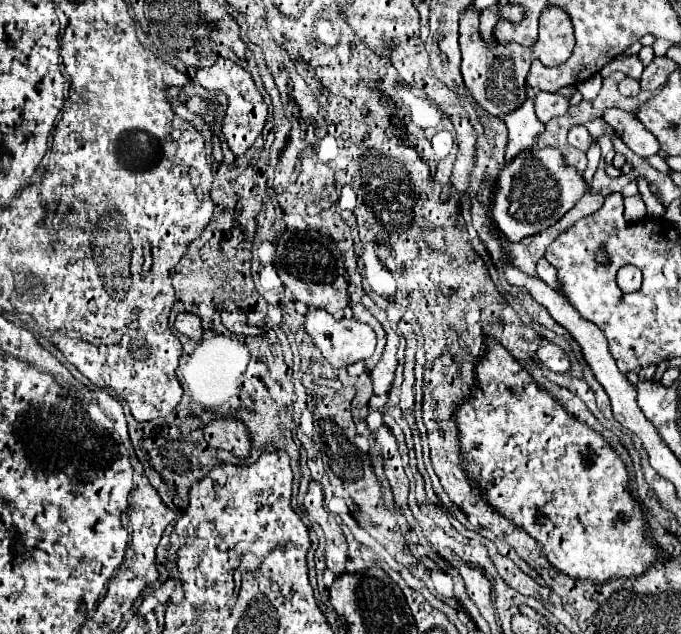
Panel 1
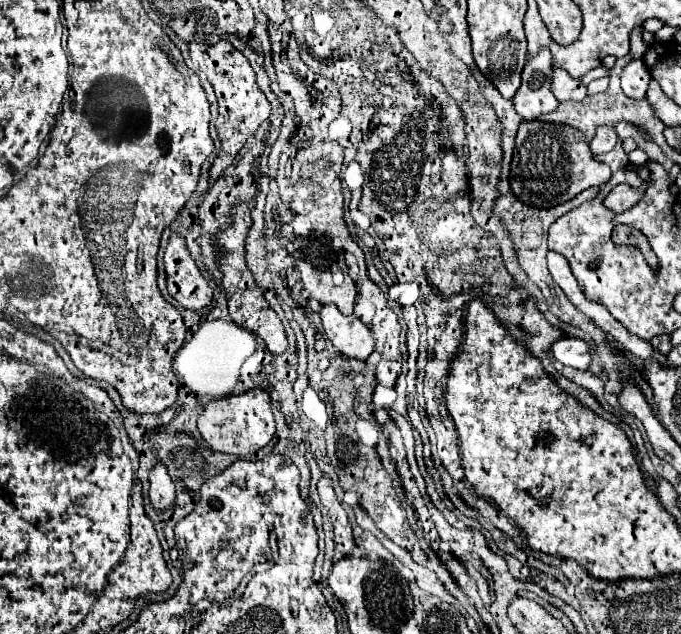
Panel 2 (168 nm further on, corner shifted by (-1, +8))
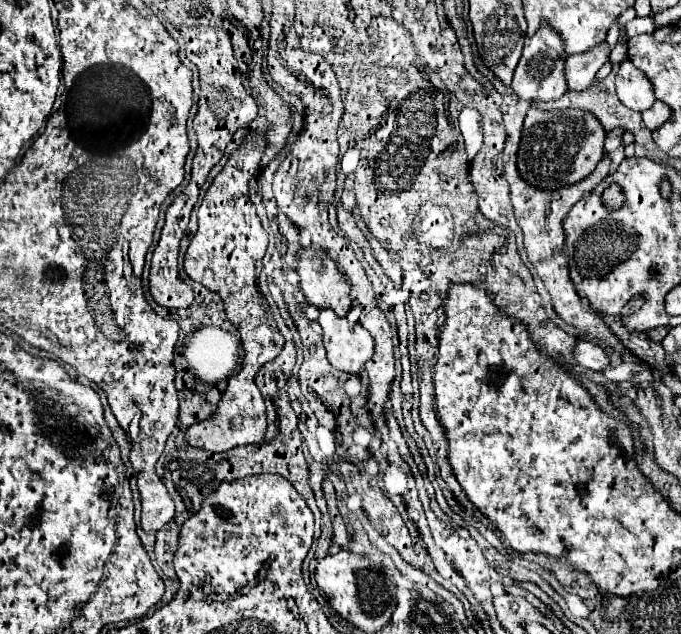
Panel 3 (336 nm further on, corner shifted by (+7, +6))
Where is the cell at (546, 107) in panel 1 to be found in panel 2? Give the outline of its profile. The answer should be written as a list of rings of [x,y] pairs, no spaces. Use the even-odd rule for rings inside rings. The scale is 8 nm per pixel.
[[[555,68],[553,70],[553,78],[551,78],[551,88],[553,88],[553,94],[557,96],[557,100],[577,100],[581,102],[585,96],[587,96],[587,86],[583,86],[581,80],[577,78],[571,78],[565,70],[561,68]]]

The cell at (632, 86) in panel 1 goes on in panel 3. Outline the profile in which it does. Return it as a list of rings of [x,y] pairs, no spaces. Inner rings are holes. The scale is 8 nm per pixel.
[[[625,58],[619,66],[615,86],[617,86],[617,98],[631,110],[643,112],[651,108],[655,102],[653,86],[645,78],[645,74],[637,70],[633,62],[629,62],[629,58]]]

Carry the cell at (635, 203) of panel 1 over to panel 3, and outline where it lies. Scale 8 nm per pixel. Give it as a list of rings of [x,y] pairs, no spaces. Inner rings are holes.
[[[529,108],[517,150],[517,170],[525,182],[543,190],[577,184],[581,178],[589,176],[603,158],[603,140],[605,130],[597,118],[585,110],[567,108],[543,112]]]

